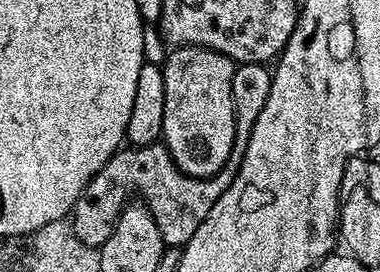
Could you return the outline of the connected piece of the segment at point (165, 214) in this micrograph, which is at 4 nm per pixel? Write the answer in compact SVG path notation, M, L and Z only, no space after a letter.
M266 64L239 65L233 75L233 103L235 104L235 142L231 148L225 167L214 177L191 177L182 173L177 163L169 155L166 145L156 143L147 146L120 147L93 175L93 179L81 191L69 220L75 229L76 237L83 244L99 249L111 234L111 226L119 218L128 204L127 196L136 193L138 200L147 206L153 215L157 227L163 236L163 244L167 247L182 247L189 239L193 239L193 231L201 227L205 215L221 195L233 183L237 171L241 167L241 159L245 159L245 147L249 147L249 135L253 135L253 123L257 123L257 115L265 107L265 99L269 99L272 70Z

